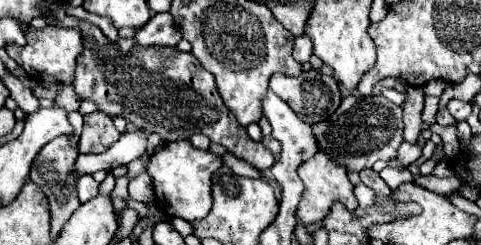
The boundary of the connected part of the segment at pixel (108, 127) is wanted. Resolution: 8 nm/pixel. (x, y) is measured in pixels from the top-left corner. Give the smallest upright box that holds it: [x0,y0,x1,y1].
[79,112,119,152]

